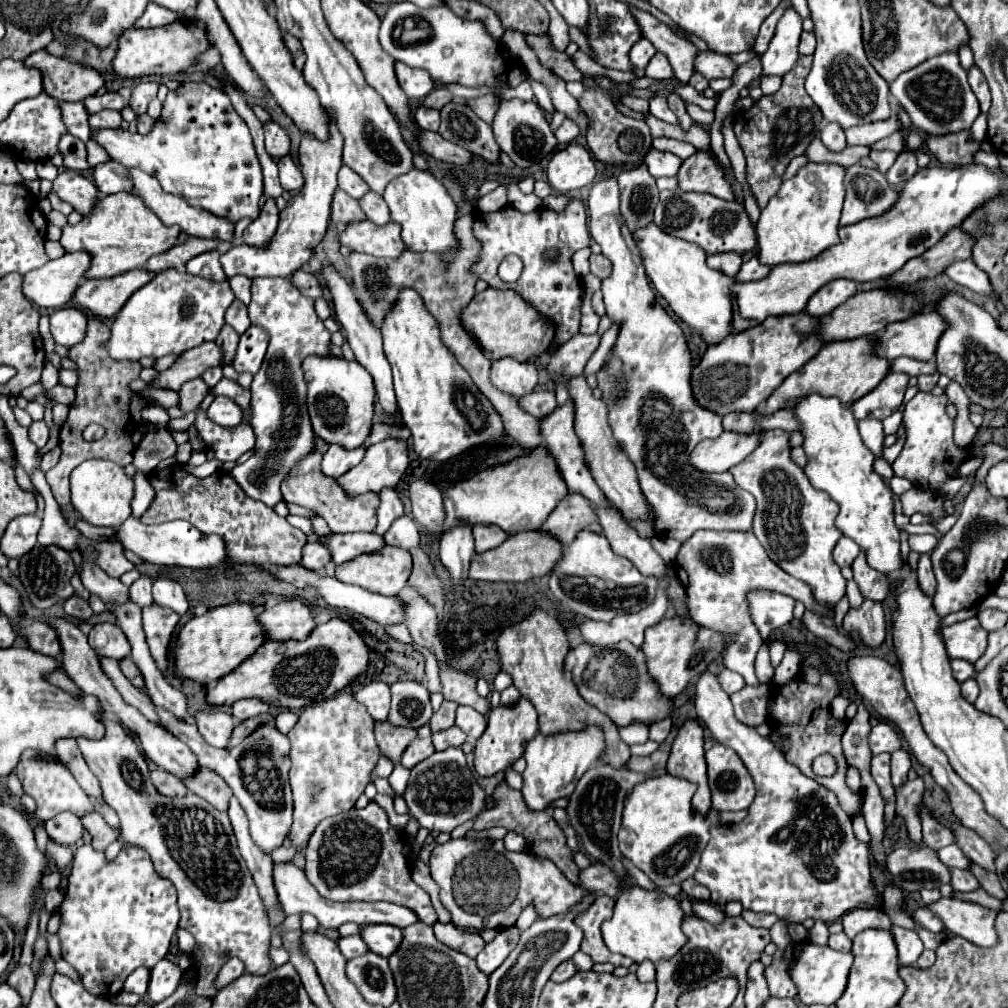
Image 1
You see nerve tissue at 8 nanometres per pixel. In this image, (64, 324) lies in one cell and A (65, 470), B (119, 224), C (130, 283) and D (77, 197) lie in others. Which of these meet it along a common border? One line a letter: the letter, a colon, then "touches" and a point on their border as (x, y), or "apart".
A: touches (85, 331)
B: apart
C: touches (79, 307)
D: apart

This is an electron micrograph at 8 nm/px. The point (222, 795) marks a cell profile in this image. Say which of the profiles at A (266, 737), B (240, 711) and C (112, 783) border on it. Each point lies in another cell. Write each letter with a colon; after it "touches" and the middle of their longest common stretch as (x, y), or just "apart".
A: touches (220, 776)
B: apart
C: touches (206, 801)

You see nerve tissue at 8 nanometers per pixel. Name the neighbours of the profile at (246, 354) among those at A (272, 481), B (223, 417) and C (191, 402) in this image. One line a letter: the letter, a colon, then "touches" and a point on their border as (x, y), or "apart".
A: touches (267, 344)
B: apart
C: apart

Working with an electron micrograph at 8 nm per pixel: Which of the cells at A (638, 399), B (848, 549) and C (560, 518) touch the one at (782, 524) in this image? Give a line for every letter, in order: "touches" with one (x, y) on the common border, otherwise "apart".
A: touches (752, 496)
B: touches (832, 552)
C: apart

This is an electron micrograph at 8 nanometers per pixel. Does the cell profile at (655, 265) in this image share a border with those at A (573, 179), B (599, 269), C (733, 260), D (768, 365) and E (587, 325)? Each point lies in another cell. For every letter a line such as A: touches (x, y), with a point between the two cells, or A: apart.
A: apart
B: apart
C: touches (716, 269)
D: touches (721, 340)
E: apart

